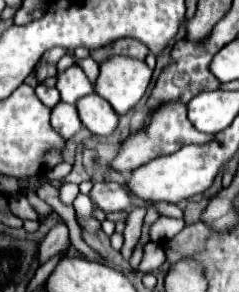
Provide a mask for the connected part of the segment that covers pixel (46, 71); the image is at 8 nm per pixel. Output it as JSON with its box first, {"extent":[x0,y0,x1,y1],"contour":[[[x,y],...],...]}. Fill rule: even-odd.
{"extent":[36,61,56,83],"contour":[[[38,61],[38,65],[36,65],[36,77],[38,77],[40,83],[42,83],[46,77],[54,77],[54,75],[56,75],[56,65],[46,63],[46,61]]]}

